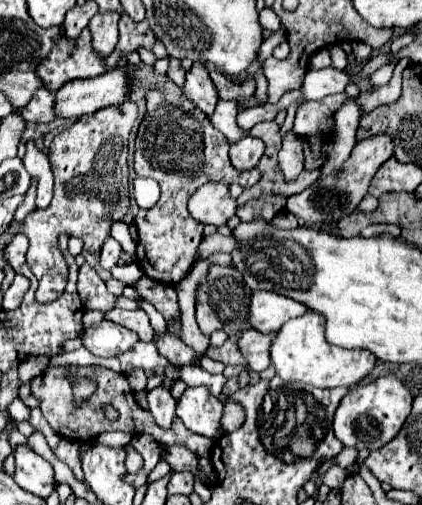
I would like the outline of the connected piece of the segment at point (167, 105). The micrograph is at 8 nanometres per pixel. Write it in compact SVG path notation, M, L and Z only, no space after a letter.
M173 81L151 87L145 93L145 103L147 113L137 131L133 169L139 177L157 179L161 199L151 209L139 209L135 215L135 225L139 231L137 261L147 277L167 285L177 285L193 263L197 247L203 239L203 225L187 211L189 197L209 181L223 181L227 185L239 183L243 189L249 189L261 179L261 171L237 171L231 165L225 137Z

